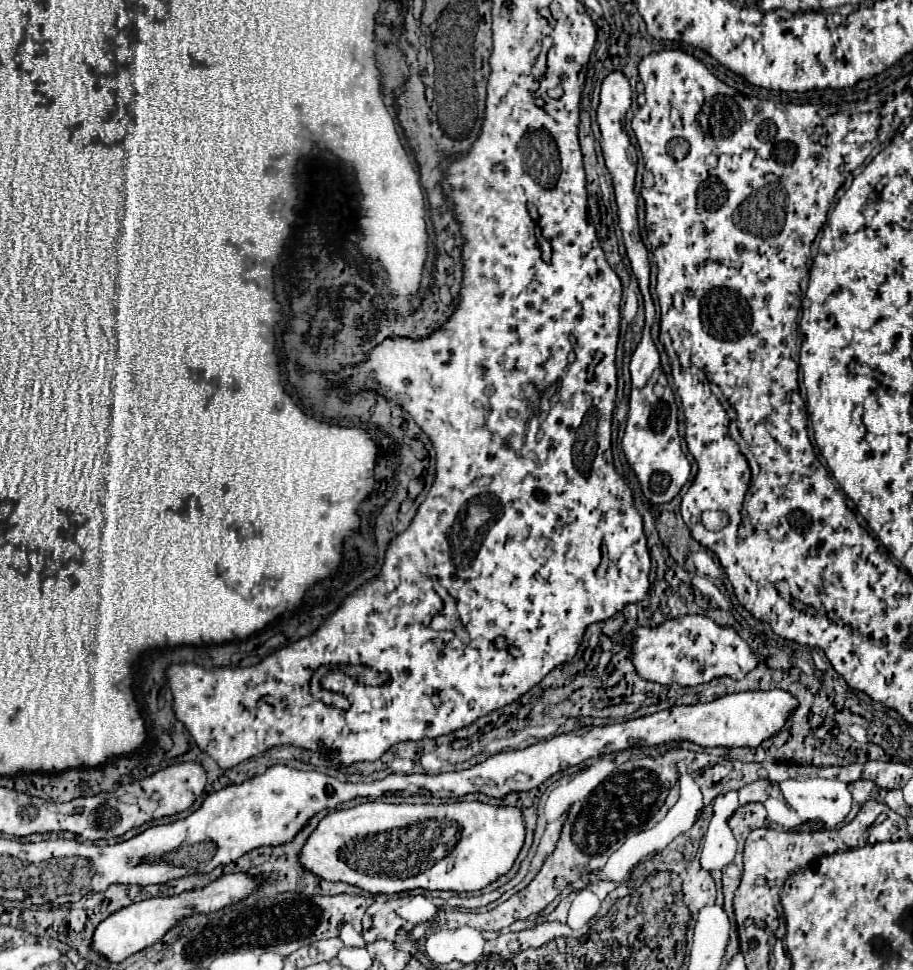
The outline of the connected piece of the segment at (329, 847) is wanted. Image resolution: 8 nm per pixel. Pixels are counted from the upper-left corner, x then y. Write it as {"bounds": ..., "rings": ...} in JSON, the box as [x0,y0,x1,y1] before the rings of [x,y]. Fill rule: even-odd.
{"bounds":[300,802,524,894],"rings":[[[366,802],[348,810],[334,810],[320,820],[300,852],[302,866],[332,882],[348,882],[372,894],[400,894],[408,890],[482,890],[502,874],[506,874],[524,844],[524,820],[520,808],[500,808],[482,802],[454,804],[386,804]]]}

